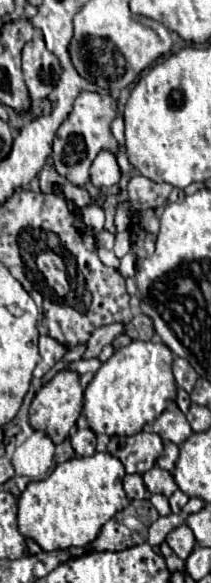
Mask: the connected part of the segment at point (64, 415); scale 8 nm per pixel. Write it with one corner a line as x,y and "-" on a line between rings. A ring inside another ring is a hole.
65,368
61,372
57,372
47,384
41,386
41,390
35,394
31,406
29,406
29,424
35,430
43,430
51,436
51,440
55,444
61,444
67,434
71,432
71,428
75,426
79,414
83,408
83,386
79,384
79,374

